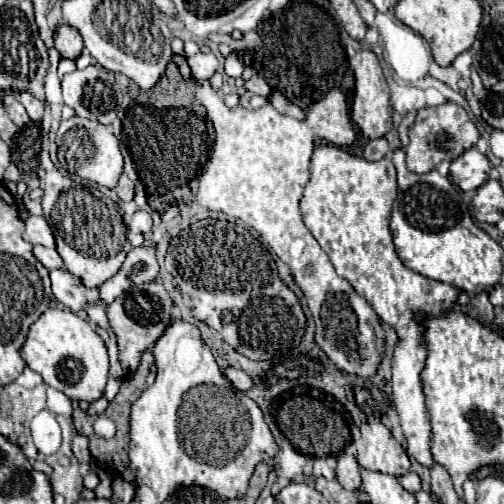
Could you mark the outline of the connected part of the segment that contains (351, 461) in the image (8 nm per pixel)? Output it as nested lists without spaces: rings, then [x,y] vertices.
[[[343,452],[337,456],[337,460],[339,460],[339,464],[337,464],[339,484],[347,490],[357,490],[361,486],[361,476],[359,476],[359,464],[357,464],[355,456]]]

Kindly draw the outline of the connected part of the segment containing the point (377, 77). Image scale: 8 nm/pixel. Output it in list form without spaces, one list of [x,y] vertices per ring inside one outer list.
[[[359,50],[351,58],[351,70],[355,72],[355,98],[351,106],[351,118],[355,120],[365,138],[381,138],[393,128],[393,108],[389,102],[389,86],[385,82],[379,60],[371,50]]]

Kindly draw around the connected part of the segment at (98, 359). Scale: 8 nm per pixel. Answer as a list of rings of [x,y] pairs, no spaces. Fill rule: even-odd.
[[[49,308],[31,328],[27,344],[23,346],[25,364],[43,376],[45,384],[61,390],[71,400],[93,402],[103,396],[109,376],[109,356],[105,340],[91,328],[91,324],[71,310]]]

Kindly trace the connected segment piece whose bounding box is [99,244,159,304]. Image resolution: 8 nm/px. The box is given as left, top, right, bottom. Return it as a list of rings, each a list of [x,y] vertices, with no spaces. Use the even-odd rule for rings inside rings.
[[[149,244],[149,246],[131,248],[119,272],[99,286],[101,300],[105,304],[111,304],[129,286],[153,282],[157,276],[159,276],[159,262],[155,256],[155,246]]]

